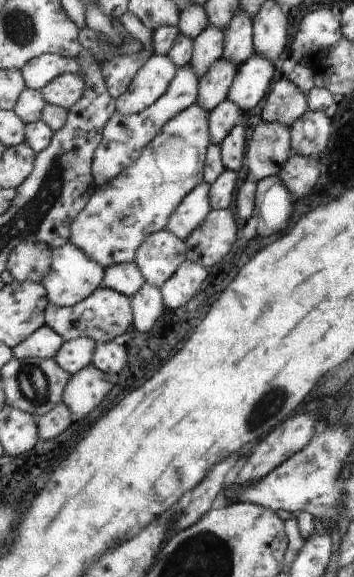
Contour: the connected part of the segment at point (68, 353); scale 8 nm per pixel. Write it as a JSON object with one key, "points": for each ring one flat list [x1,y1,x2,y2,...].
{"points":[[78,338,65,342,60,353,56,354,56,361,71,374,77,375,82,368,93,363,93,353,96,351,96,342,90,338]]}

